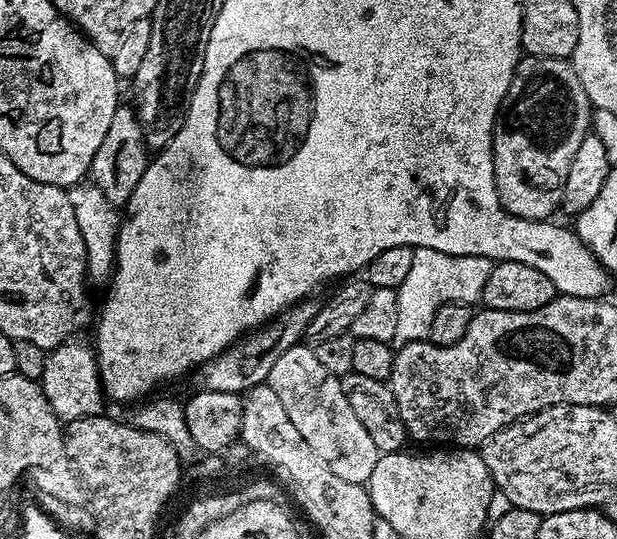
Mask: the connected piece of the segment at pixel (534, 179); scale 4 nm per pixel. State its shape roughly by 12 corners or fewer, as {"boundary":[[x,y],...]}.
{"boundary":[[520,58],[495,118],[501,205],[546,220],[593,108],[566,59]]}

